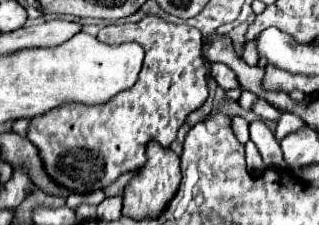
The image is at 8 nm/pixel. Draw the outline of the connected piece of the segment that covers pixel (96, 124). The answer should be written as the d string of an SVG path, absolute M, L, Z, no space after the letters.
M145 16L139 22L127 22L127 24L109 24L99 30L97 38L107 44L121 44L121 42L139 42L145 50L145 62L139 74L139 80L131 90L119 92L105 104L87 106L87 104L63 104L29 124L27 138L29 142L39 150L39 156L43 160L43 168L49 174L49 178L67 188L69 192L87 194L91 190L103 190L109 184L113 184L121 174L135 172L143 168L147 162L145 148L151 140L161 144L163 148L169 148L171 142L177 138L177 130L185 122L187 114L203 106L203 102L209 96L207 88L207 68L203 66L201 58L201 32L187 24L171 24L159 16Z

